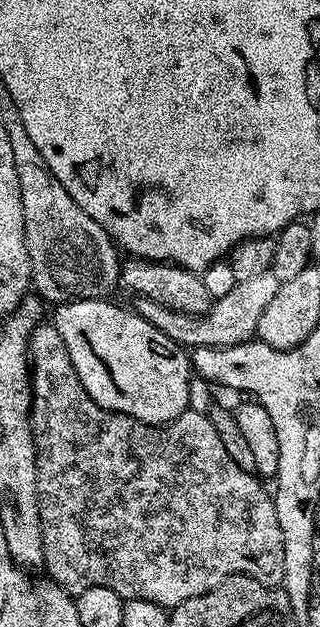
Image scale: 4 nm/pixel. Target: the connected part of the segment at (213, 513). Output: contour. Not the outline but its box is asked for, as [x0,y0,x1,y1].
[28,324,286,610]

